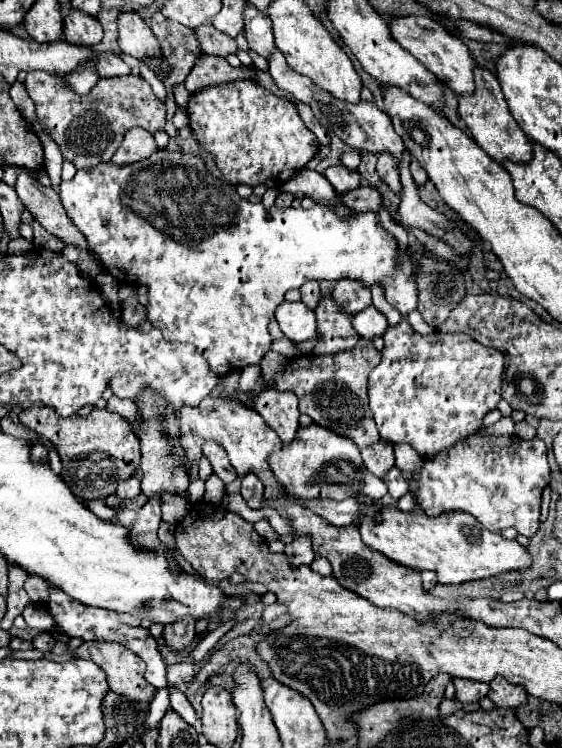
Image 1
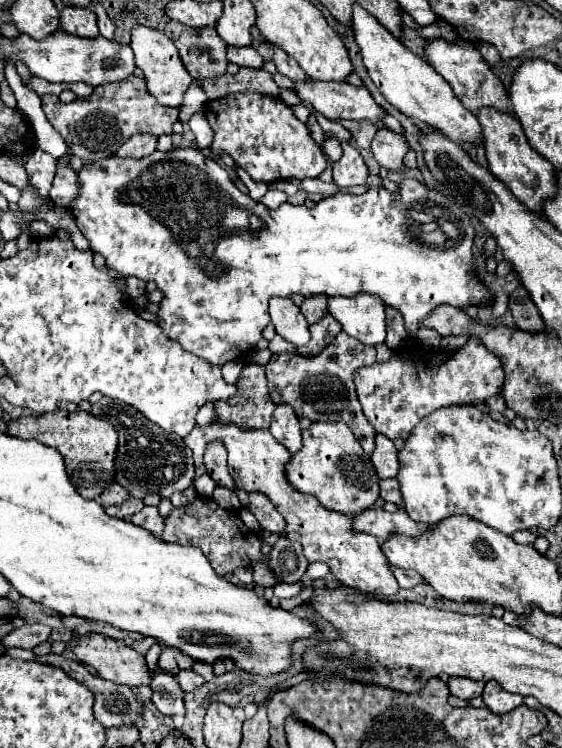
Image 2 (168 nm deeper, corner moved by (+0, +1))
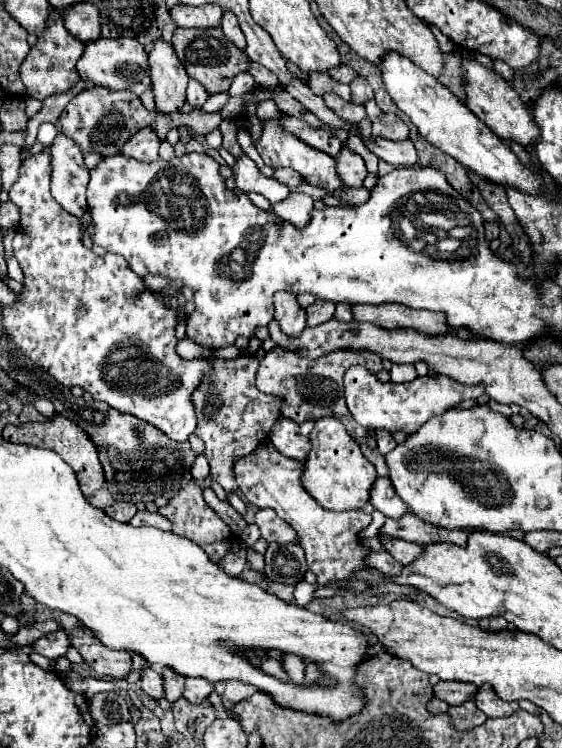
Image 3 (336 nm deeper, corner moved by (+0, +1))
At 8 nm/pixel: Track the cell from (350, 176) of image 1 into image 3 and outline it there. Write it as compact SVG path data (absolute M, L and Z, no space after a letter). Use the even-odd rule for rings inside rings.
M343 146L337 156L337 174L347 186L359 188L363 186L363 180L367 176L367 168L365 168L363 158L357 152Z

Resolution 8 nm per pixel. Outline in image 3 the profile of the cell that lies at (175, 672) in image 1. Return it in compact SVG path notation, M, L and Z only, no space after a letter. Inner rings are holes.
M189 678L185 680L185 692L183 692L183 698L193 702L193 704L201 704L205 702L211 694L213 694L213 684L209 684L207 680L201 680L201 678Z

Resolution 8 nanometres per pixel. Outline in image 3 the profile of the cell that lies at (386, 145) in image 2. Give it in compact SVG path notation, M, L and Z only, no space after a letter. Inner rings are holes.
M381 114L373 120L373 136L383 136L387 140L405 140L409 136L409 128L395 114Z

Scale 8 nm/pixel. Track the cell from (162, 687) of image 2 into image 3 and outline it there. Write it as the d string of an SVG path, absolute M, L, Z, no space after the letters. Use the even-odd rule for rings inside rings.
M153 668L141 670L141 688L151 698L155 698L155 700L161 698L163 696L163 678L161 678L161 674L157 674Z

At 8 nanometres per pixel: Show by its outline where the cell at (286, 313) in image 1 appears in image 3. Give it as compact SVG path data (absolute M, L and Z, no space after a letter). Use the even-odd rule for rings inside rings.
M277 292L275 296L275 318L281 326L281 330L295 338L301 334L301 330L307 326L305 308L299 306L297 296L291 292Z

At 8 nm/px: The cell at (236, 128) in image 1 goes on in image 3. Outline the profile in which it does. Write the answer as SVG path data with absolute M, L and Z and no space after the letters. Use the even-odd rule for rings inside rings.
M279 120L263 122L263 134L255 142L255 148L267 166L271 166L271 168L293 168L295 172L301 174L301 178L307 184L323 188L327 192L345 190L341 178L337 176L333 156L325 156L323 152L317 152L315 148L307 148L307 144L301 144L301 140L293 140L293 136L285 136L285 132L281 132L281 128L277 128L277 124L279 124Z

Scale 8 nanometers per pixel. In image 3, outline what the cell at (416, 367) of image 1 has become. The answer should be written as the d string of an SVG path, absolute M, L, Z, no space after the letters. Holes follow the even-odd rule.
M353 366L345 372L345 402L357 424L373 430L403 430L407 434L417 432L429 418L439 416L451 410L455 404L463 400L477 400L481 396L481 388L465 388L463 384L453 384L447 376L435 378L415 378L413 382L393 384L379 382L377 376L367 372L365 368Z

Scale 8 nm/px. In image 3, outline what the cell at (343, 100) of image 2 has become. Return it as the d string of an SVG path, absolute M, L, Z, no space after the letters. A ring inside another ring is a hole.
M357 76L351 82L351 92L353 92L353 102L355 104L363 104L365 100L373 98L373 90L371 90L371 86L367 84L367 80L363 76Z

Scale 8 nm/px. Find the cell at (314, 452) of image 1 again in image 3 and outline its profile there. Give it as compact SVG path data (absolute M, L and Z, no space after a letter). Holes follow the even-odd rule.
M327 416L315 422L315 428L311 432L311 452L309 460L305 460L303 470L303 484L305 490L323 506L335 512L343 510L359 510L369 500L369 490L373 480L377 478L373 464L363 456L359 444L347 434L341 420Z

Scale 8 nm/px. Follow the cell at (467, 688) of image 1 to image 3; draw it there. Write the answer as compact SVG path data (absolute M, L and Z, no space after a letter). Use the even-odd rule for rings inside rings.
M437 682L433 686L433 696L439 700L445 700L449 706L459 706L471 700L475 692L477 692L477 686L469 682Z

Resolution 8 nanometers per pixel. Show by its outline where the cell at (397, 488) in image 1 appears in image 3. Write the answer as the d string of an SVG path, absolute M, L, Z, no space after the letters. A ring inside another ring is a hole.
M377 478L375 484L371 486L369 496L371 496L369 502L373 504L373 508L389 518L401 518L409 510L407 504L397 496L389 478Z

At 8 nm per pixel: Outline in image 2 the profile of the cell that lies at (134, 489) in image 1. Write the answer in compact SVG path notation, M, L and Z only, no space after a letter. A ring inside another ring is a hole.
M111 484L111 486L105 488L105 492L101 494L105 506L109 506L109 504L121 504L127 496L129 496L129 492L127 492L121 484Z

